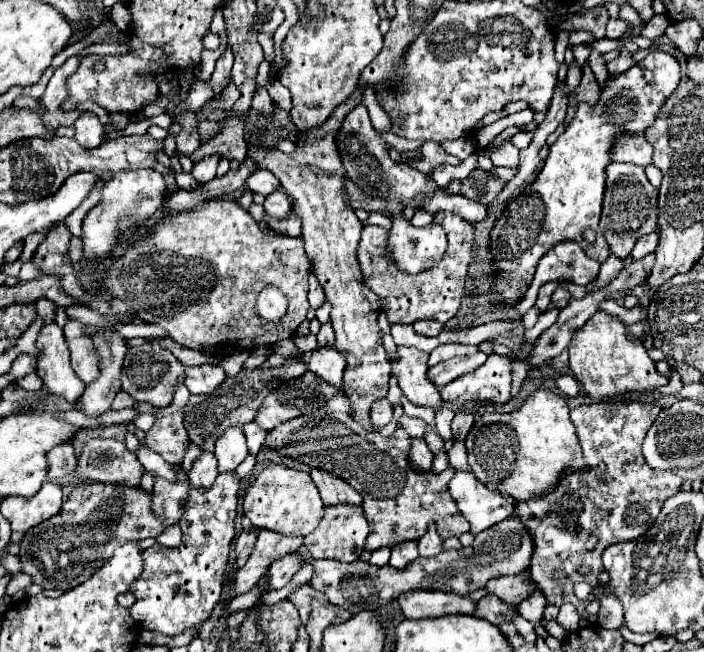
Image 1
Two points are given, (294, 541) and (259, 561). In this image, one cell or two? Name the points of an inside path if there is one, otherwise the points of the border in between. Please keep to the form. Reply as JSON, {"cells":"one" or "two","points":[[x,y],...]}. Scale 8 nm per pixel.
{"cells":"one","points":[[274,554]]}

